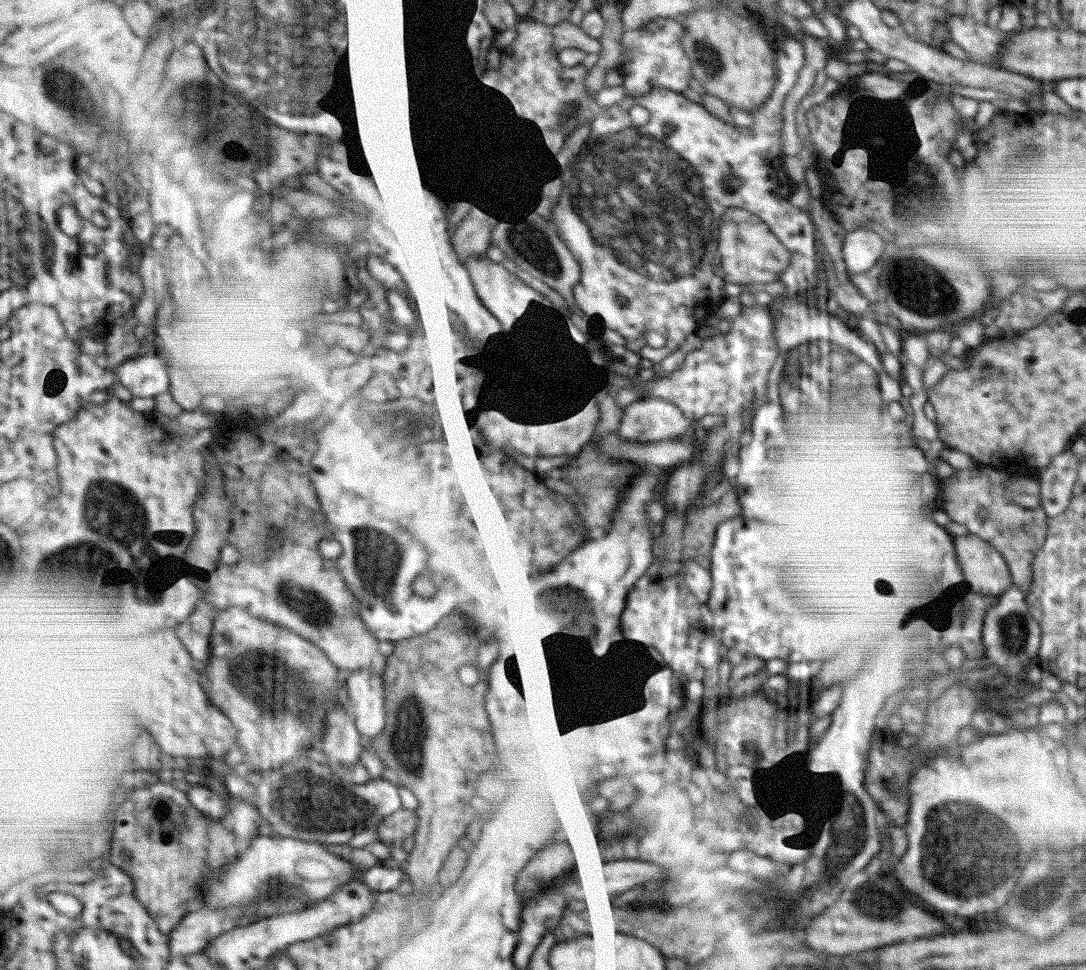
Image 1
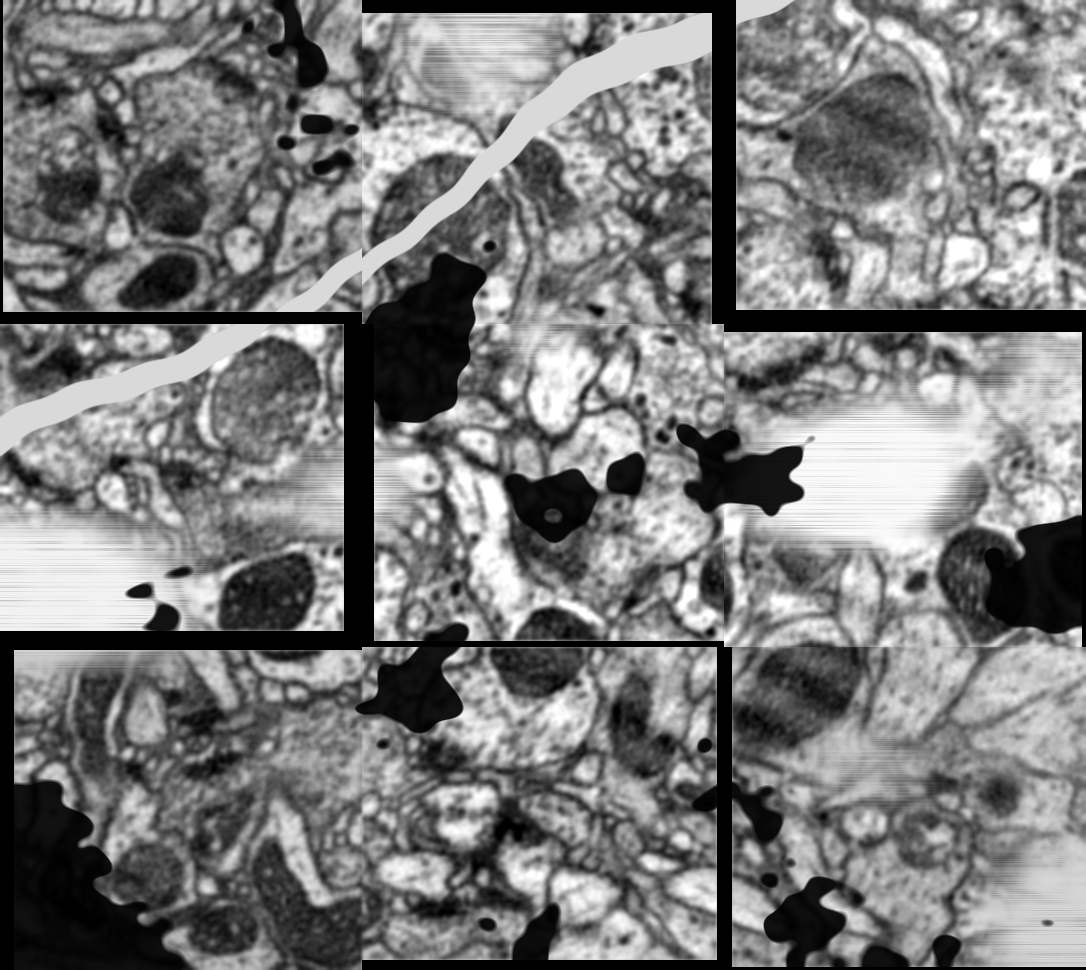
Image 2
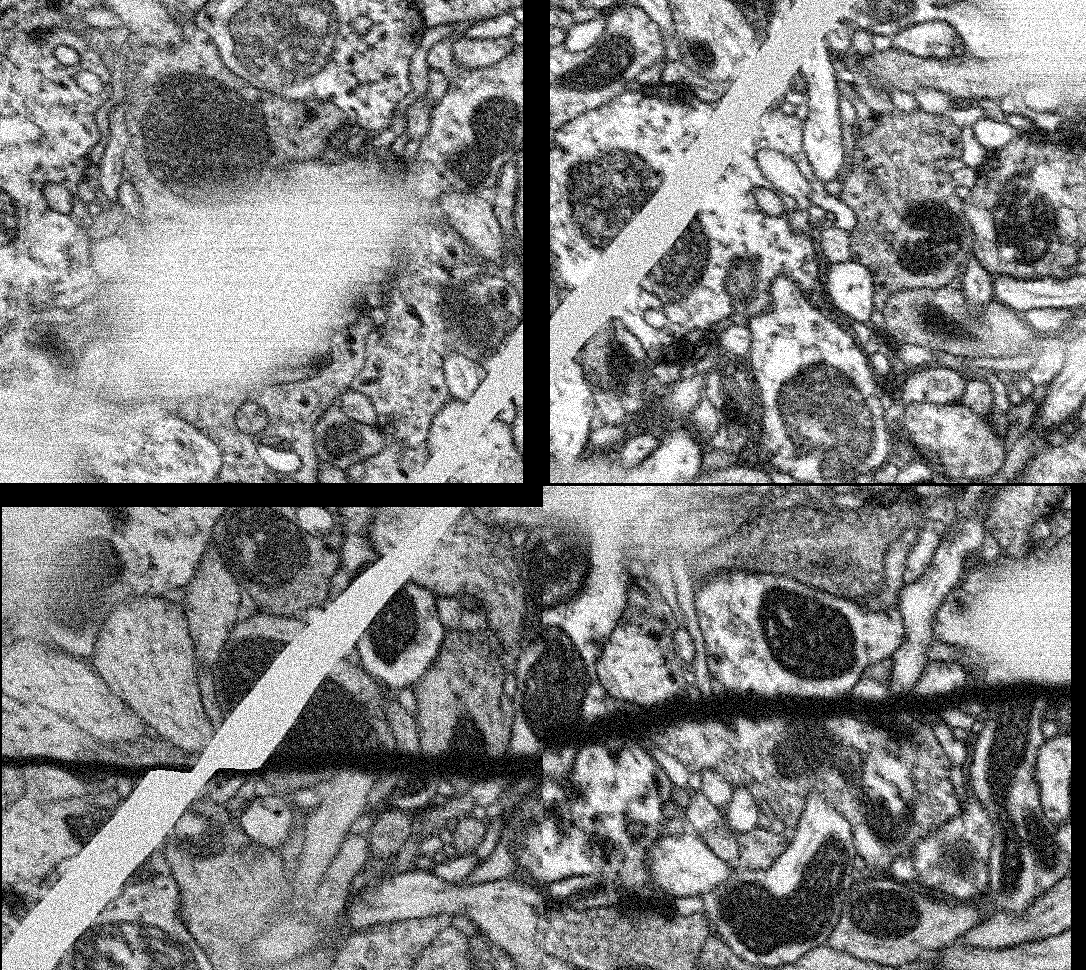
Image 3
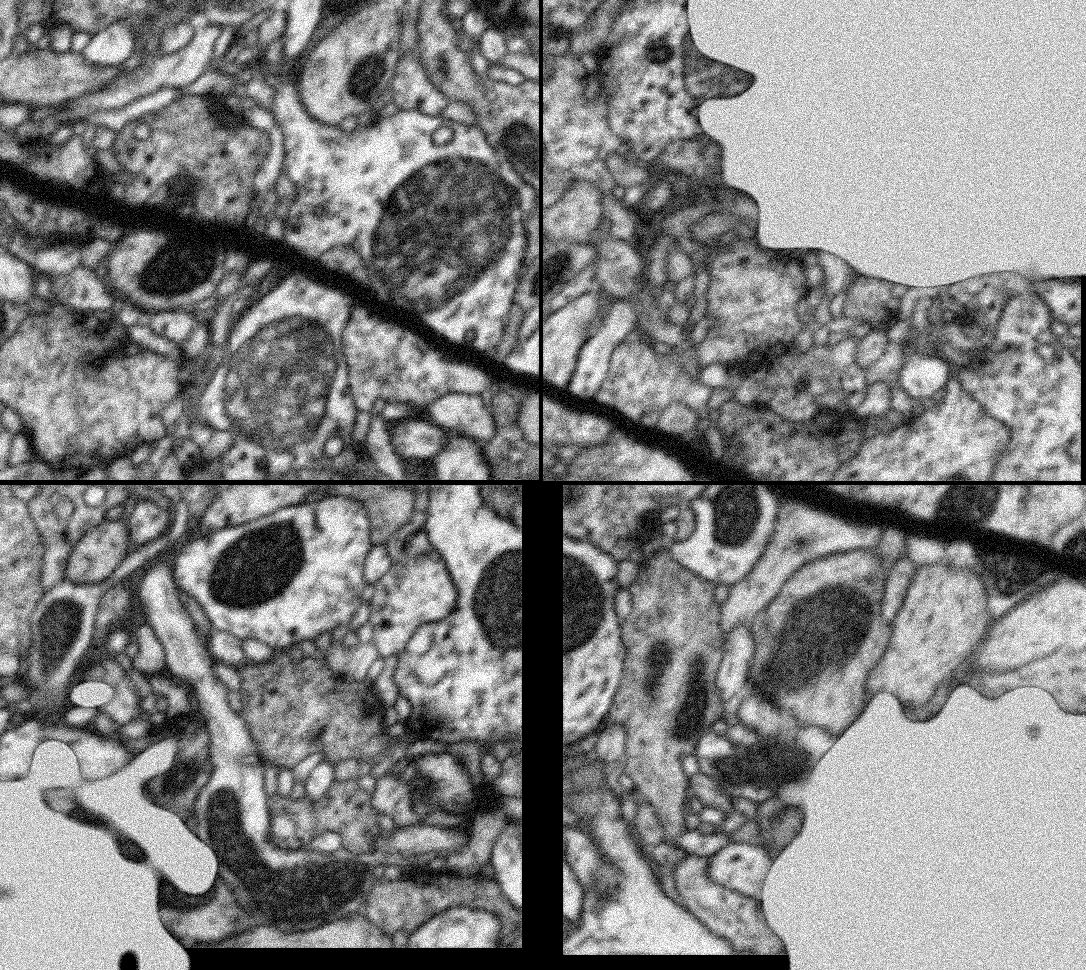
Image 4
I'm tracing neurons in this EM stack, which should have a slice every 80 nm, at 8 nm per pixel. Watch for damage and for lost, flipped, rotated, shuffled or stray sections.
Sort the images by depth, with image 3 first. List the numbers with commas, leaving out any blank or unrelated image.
3, 2, 4, 1

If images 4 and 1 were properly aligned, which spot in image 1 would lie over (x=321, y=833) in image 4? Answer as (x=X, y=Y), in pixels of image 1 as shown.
(x=744, y=849)

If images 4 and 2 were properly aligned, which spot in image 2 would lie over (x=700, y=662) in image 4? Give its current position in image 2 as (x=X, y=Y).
(x=673, y=706)

